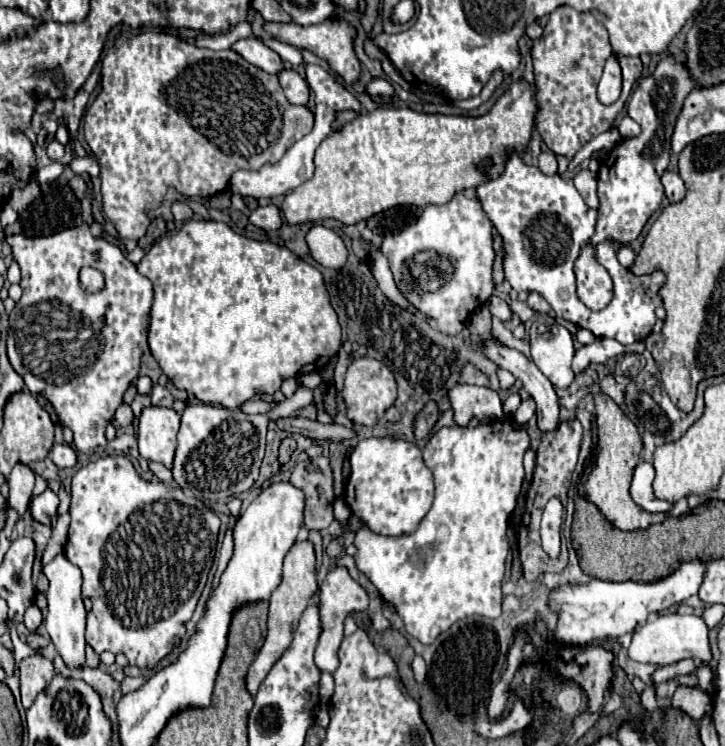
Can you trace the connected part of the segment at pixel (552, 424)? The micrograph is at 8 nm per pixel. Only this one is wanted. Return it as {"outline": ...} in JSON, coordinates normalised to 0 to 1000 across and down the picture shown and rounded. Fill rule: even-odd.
{"outline":[[[676,457],[665,465],[673,481],[687,487],[692,495],[703,497],[712,508],[723,513],[728,529],[739,538],[742,572],[748,578],[764,578],[770,572],[770,529],[761,513],[748,503],[748,497],[717,471],[703,468],[692,460]]]}

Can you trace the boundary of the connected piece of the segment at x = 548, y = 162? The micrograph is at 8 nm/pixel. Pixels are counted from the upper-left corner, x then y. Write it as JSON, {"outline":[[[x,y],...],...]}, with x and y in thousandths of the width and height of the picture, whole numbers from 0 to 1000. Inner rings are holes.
{"outline":[[[745,205],[742,210],[742,227],[753,235],[764,235],[767,232],[767,208],[764,205]]]}

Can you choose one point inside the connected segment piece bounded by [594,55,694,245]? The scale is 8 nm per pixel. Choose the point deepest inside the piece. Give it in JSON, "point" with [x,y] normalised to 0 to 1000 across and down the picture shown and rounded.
{"point":[868,253]}

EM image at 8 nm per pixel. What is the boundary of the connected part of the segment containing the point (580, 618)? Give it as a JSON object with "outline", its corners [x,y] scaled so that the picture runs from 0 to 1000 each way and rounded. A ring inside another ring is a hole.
{"outline":[[[952,752],[941,755],[938,763],[932,763],[919,776],[910,776],[905,782],[877,782],[877,779],[830,779],[830,776],[814,776],[811,782],[792,784],[778,782],[767,787],[756,798],[756,814],[770,824],[767,838],[767,862],[772,865],[814,865],[819,857],[850,857],[855,851],[872,849],[880,838],[886,838],[897,822],[910,822],[924,816],[927,811],[935,811],[946,806],[952,798],[963,795],[971,773],[971,755],[968,752]]]}

